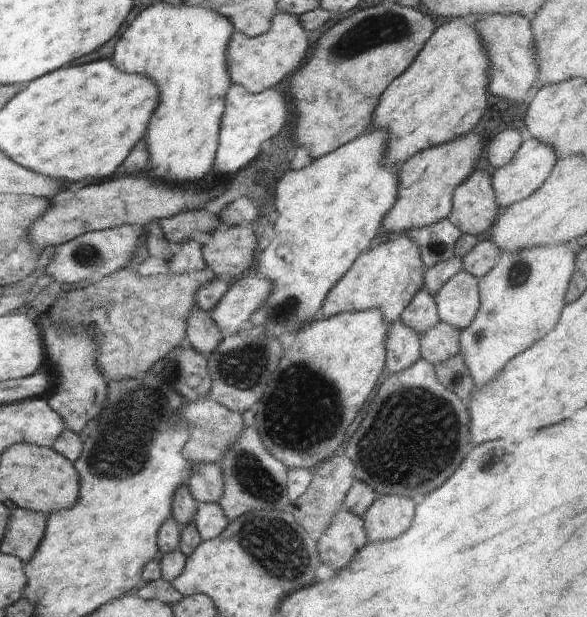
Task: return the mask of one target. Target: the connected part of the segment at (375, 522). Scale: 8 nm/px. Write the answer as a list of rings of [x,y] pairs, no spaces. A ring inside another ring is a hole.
[[[401,495],[378,496],[362,516],[368,542],[399,536],[409,528],[413,514],[415,500]]]

